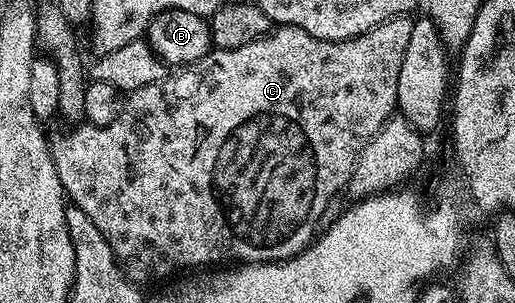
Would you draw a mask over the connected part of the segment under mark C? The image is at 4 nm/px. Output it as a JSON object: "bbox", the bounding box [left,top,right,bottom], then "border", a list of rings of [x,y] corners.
{"bbox":[49,17,412,284],"border":[[[409,17],[389,18],[384,24],[372,28],[355,38],[333,42],[308,36],[295,26],[278,26],[265,38],[252,40],[240,48],[220,50],[212,48],[200,60],[181,67],[178,74],[156,84],[148,84],[139,90],[129,91],[120,116],[107,126],[78,124],[66,128],[63,134],[49,139],[52,160],[60,176],[60,184],[67,199],[84,211],[92,224],[100,228],[100,236],[108,242],[116,256],[118,266],[135,284],[154,282],[166,278],[185,266],[210,268],[215,264],[249,264],[252,262],[285,262],[305,250],[316,237],[318,221],[326,205],[338,189],[349,183],[360,152],[382,130],[382,126],[395,113],[396,80],[400,80],[400,64],[404,64],[404,52],[412,37],[412,21]]]}

